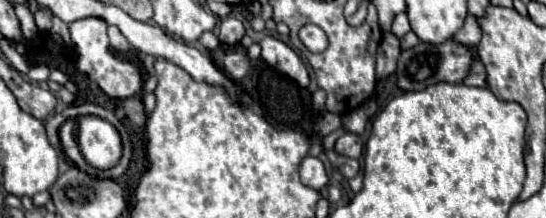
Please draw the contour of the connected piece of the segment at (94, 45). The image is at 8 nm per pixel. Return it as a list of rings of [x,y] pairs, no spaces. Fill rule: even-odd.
[[[88,17],[88,19],[80,19],[74,21],[70,25],[70,35],[72,35],[72,43],[74,49],[78,53],[78,69],[82,73],[86,73],[92,81],[98,83],[98,87],[108,95],[108,97],[116,97],[116,99],[128,99],[134,97],[140,89],[142,89],[142,79],[140,79],[140,71],[132,65],[132,63],[122,63],[122,59],[114,57],[110,51],[110,41],[106,35],[106,23],[100,21],[98,17]]]

